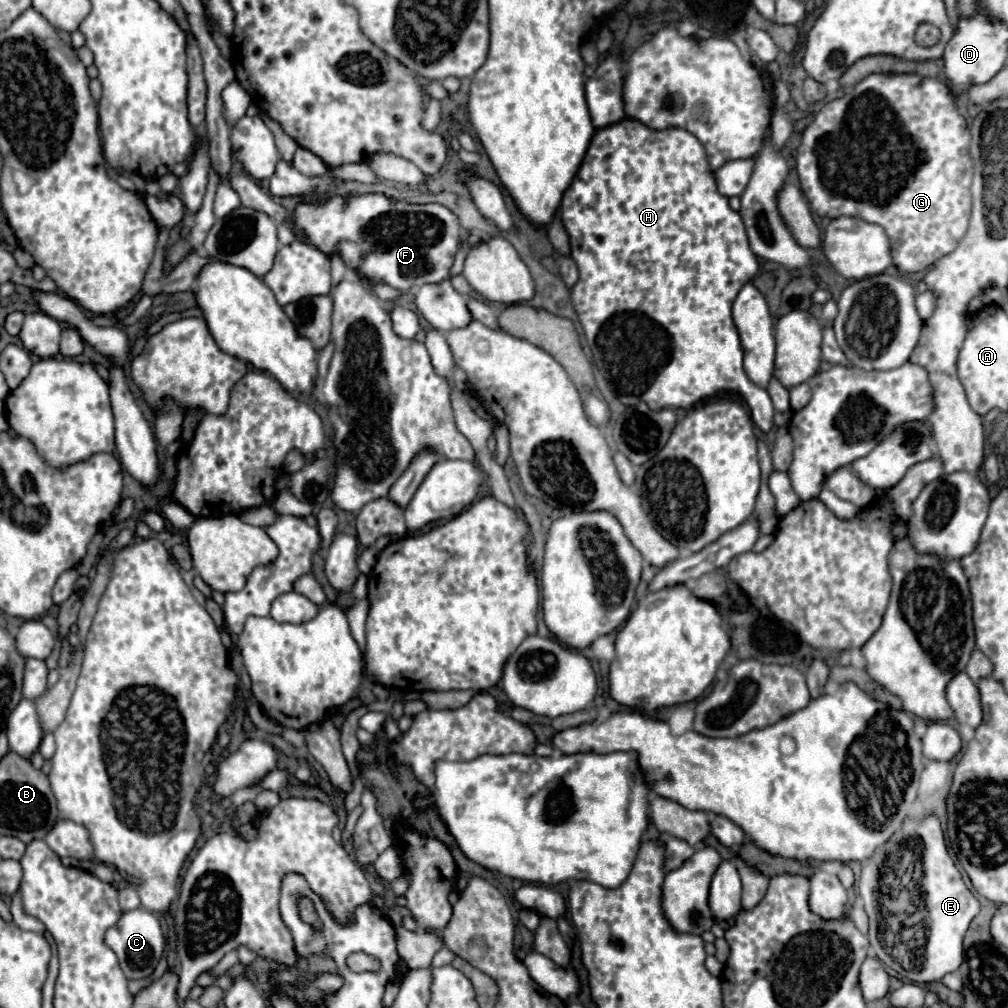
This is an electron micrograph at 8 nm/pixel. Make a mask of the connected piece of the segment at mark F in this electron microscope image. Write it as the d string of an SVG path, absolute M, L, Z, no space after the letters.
M356 195L350 197L346 207L342 197L330 197L320 203L300 203L294 213L296 225L300 225L302 241L318 247L326 255L342 253L346 267L356 267L368 279L384 281L400 291L408 291L412 287L420 287L426 283L442 283L450 279L450 267L454 263L454 255L460 247L460 221L446 207L432 205L408 205L386 195Z

